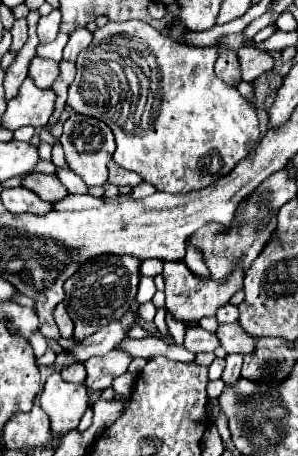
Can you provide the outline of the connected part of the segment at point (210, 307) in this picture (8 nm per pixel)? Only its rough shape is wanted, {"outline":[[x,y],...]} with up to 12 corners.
{"outline":[[184,261],[164,263],[166,309],[178,321],[216,315],[242,289],[198,277]]}

